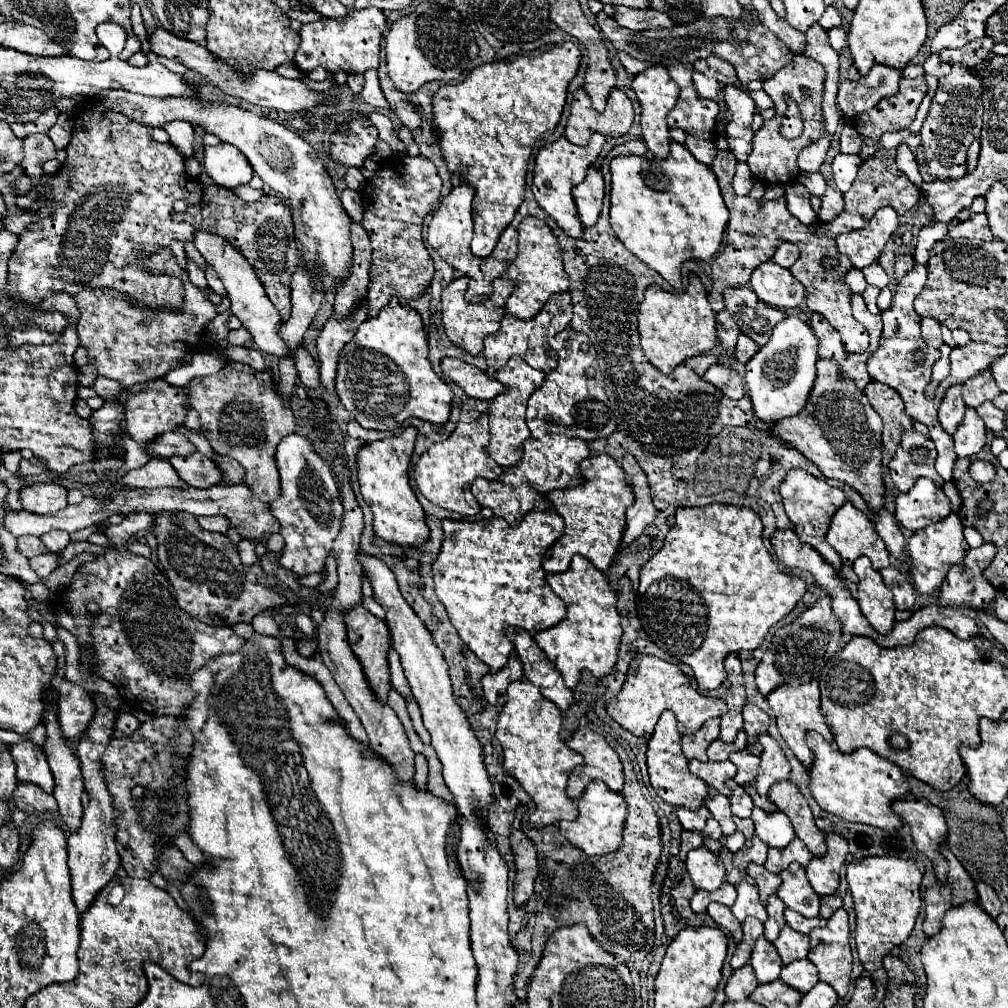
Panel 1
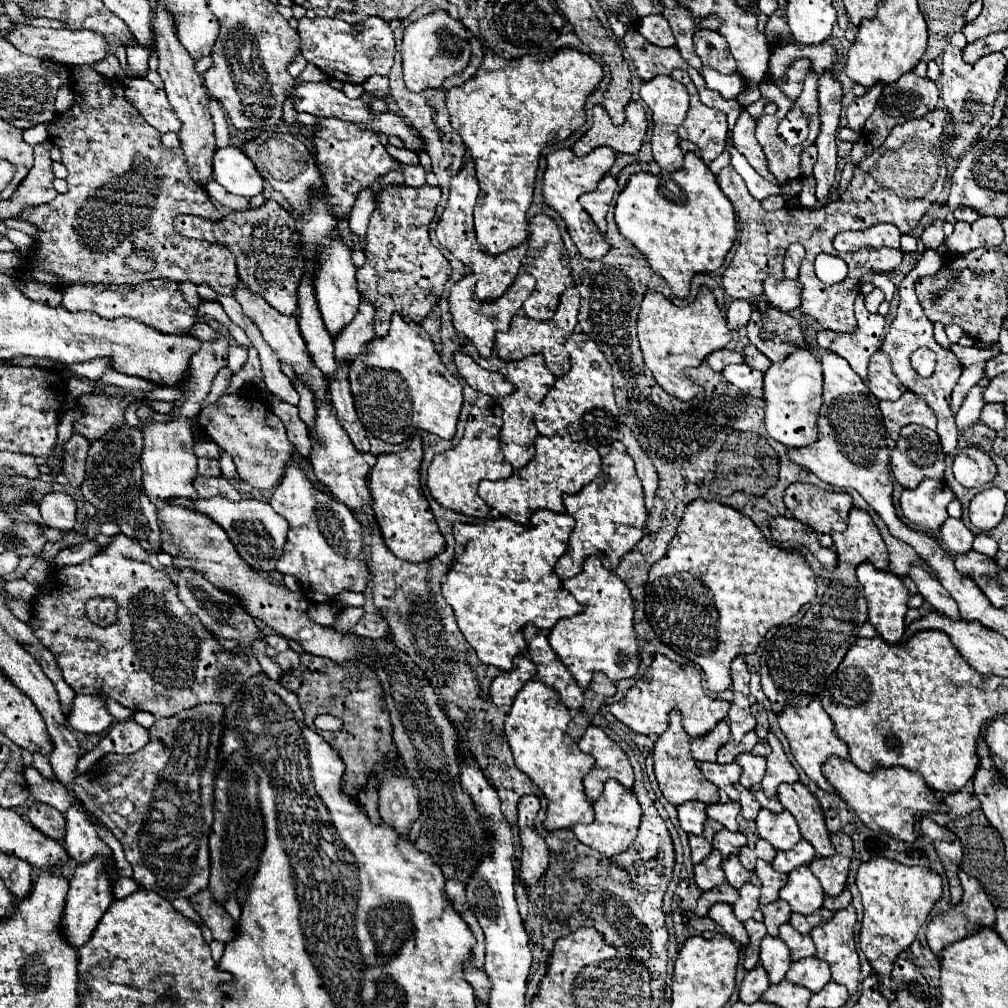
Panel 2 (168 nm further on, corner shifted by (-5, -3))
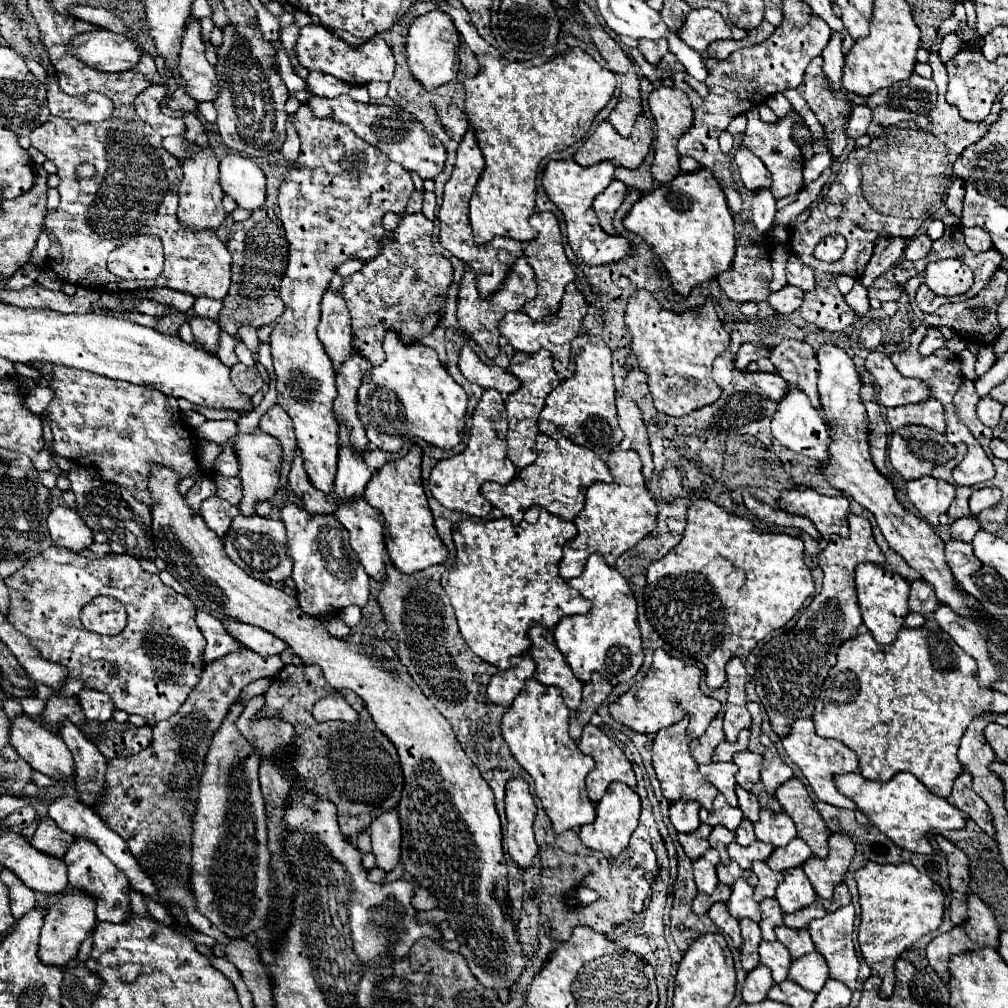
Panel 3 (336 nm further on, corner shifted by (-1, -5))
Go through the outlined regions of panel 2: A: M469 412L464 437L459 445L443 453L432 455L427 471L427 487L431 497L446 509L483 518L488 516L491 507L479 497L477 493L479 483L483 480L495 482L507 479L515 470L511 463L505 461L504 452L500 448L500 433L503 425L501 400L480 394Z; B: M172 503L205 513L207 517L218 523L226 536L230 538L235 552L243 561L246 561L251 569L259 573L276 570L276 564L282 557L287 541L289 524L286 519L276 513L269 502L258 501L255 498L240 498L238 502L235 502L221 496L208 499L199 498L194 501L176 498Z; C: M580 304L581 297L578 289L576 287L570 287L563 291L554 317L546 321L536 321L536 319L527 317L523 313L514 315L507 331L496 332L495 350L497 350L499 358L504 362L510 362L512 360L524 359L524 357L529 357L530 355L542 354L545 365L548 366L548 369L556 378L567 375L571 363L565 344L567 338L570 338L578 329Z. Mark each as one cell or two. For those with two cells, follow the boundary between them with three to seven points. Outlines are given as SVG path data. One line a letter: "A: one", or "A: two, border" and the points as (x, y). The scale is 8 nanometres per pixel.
A: one
B: one
C: one

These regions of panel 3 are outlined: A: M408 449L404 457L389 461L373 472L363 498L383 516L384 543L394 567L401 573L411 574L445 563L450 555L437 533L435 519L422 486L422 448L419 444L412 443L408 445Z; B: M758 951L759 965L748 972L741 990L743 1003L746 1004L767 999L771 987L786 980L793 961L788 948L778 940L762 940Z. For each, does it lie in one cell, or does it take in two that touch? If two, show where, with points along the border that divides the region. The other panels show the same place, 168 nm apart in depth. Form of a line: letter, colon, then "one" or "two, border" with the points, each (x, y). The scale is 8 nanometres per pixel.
A: one
B: two, border (759, 964), (764, 964), (769, 969), (771, 979), (775, 983)

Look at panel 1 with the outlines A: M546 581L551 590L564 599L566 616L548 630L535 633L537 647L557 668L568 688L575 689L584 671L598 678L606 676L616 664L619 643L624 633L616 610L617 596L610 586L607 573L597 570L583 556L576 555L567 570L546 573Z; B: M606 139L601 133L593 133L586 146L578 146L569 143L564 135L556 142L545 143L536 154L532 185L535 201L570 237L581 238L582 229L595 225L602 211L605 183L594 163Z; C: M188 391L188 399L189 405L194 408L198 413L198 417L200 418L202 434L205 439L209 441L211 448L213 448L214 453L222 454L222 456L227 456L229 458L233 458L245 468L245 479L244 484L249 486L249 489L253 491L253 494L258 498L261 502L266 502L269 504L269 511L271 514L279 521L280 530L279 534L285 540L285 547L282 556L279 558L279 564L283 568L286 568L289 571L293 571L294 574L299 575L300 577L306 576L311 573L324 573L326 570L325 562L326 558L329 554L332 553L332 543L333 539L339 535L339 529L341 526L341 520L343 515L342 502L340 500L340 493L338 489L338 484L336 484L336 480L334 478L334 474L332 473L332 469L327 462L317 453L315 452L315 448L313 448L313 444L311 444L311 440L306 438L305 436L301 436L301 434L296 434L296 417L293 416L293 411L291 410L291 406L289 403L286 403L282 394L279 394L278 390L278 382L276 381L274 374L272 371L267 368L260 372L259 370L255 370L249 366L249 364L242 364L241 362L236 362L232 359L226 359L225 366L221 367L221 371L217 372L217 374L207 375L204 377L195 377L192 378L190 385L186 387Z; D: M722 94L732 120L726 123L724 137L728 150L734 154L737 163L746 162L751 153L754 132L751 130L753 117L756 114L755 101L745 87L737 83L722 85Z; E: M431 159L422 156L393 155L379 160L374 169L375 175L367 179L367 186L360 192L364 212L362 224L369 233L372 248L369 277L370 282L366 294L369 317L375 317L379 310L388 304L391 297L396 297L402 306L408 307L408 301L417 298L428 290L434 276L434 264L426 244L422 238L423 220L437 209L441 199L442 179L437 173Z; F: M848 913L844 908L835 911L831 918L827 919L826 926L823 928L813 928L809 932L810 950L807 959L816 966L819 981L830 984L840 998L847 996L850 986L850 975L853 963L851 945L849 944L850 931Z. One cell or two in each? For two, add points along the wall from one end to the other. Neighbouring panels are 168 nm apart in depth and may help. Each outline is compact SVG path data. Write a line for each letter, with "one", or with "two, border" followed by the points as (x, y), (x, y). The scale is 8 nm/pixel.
A: one
B: two, border (593, 165), (585, 172), (583, 179), (571, 188), (577, 217), (584, 226)
C: two, border (294, 433), (287, 433), (276, 446), (274, 460), (281, 490), (269, 504)
D: one
E: one
F: one

